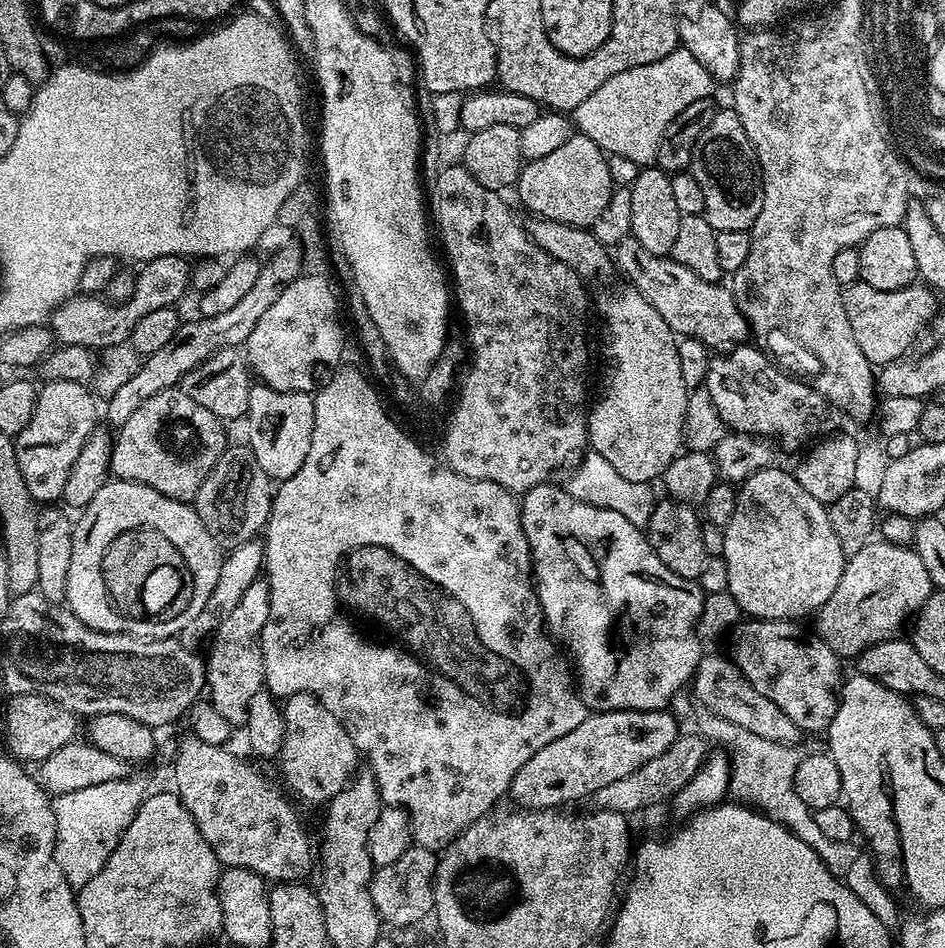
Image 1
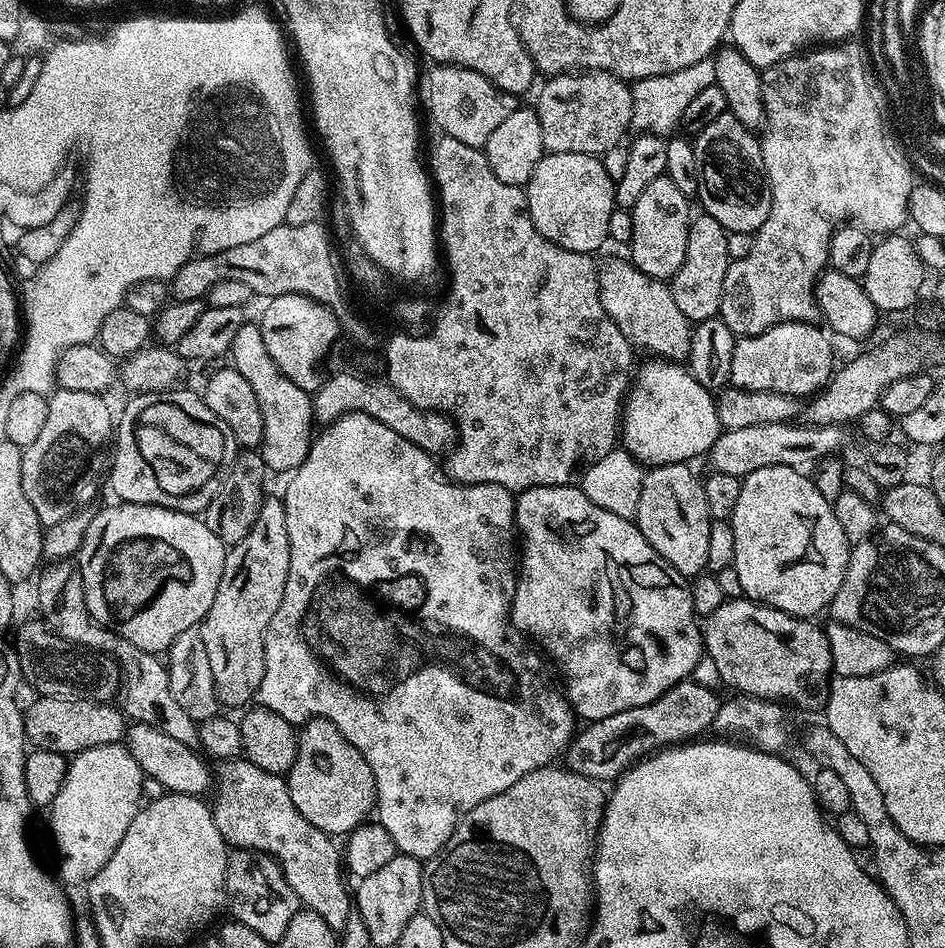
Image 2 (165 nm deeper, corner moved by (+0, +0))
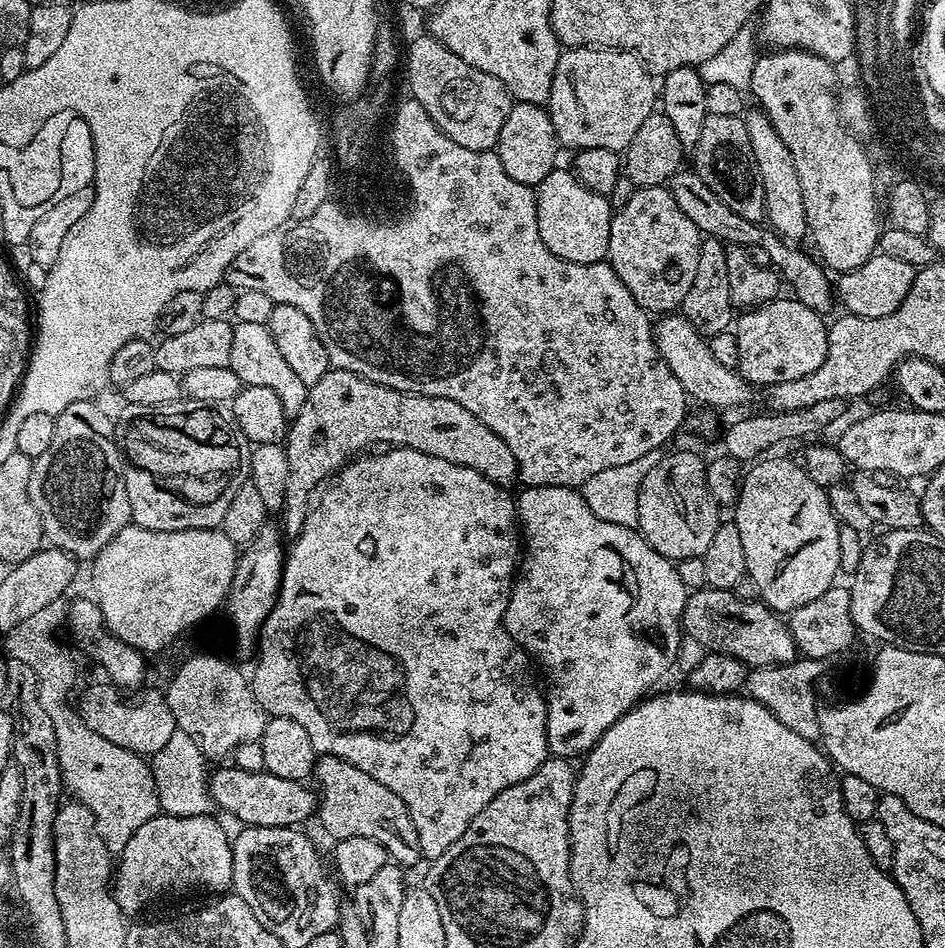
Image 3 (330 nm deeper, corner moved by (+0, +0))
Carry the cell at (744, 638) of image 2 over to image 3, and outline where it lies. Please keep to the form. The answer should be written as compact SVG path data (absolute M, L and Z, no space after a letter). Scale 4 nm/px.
M707 586L689 591L688 599L684 601L682 628L692 640L697 640L708 652L721 652L727 656L738 658L749 669L775 664L788 664L797 659L796 643L787 623L767 604L759 599L743 600L738 598L735 591L727 588L709 588Z

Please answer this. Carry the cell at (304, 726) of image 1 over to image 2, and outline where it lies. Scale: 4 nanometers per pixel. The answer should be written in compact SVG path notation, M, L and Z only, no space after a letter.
M317 716L299 729L294 766L286 779L290 802L298 806L298 814L333 838L347 837L376 807L376 783L366 758L325 716Z

